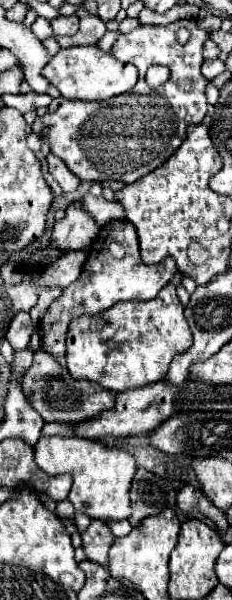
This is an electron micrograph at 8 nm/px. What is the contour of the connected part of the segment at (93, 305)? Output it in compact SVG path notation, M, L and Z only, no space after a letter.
M109 221L95 243L95 247L89 251L89 257L83 265L83 271L75 283L71 283L59 299L55 299L47 313L43 315L39 323L39 331L43 335L43 345L47 353L55 357L65 355L65 335L69 321L83 313L101 313L109 307L113 307L119 301L147 301L153 299L173 277L177 271L177 263L173 257L163 259L157 265L145 265L139 255L139 243L137 243L137 231L129 221Z

